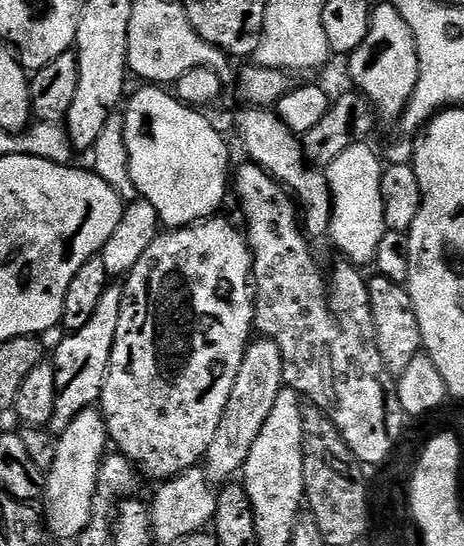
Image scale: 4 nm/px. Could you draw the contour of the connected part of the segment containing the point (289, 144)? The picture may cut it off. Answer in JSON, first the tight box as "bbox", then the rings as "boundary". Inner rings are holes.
{"bbox":[237,107,332,238],"boundary":[[[245,107],[242,110],[237,117],[237,131],[249,152],[248,160],[252,164],[262,165],[266,173],[270,173],[279,184],[295,194],[299,202],[300,220],[310,238],[328,238],[329,225],[332,222],[332,191],[329,190],[326,174],[307,160],[302,138],[290,131],[287,123],[268,108]]]}

